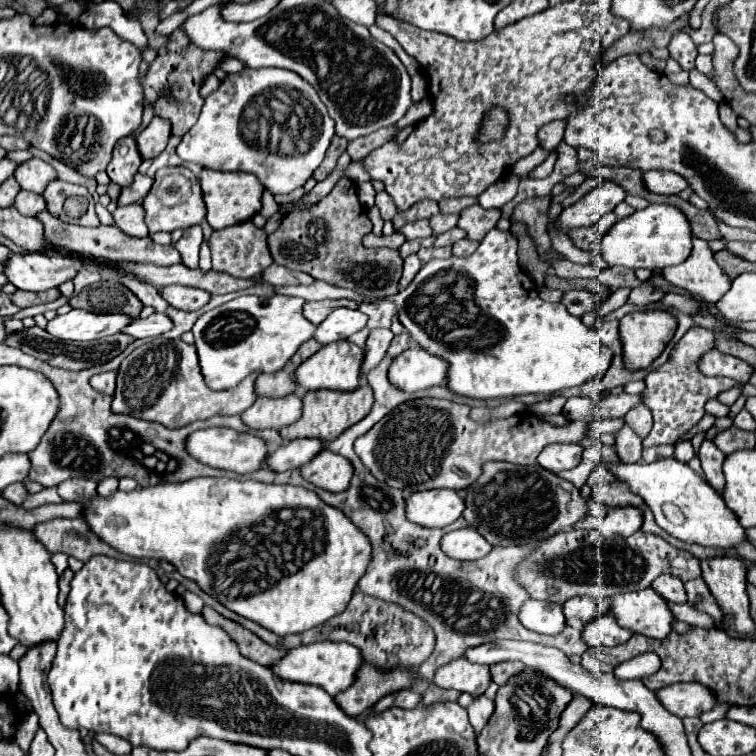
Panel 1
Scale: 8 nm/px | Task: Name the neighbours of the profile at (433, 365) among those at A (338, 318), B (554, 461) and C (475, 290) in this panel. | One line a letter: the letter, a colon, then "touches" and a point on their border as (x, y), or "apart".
A: apart
B: apart
C: touches (437, 356)

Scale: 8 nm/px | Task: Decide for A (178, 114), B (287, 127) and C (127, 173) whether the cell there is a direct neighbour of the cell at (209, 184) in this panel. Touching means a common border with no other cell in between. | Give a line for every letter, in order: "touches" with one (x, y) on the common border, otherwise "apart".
A: apart
B: touches (238, 170)
C: apart

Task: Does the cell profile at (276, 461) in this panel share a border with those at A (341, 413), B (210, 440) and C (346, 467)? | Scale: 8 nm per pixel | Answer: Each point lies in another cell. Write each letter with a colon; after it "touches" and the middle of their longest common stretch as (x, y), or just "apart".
A: touches (306, 437)
B: touches (267, 459)
C: touches (312, 458)

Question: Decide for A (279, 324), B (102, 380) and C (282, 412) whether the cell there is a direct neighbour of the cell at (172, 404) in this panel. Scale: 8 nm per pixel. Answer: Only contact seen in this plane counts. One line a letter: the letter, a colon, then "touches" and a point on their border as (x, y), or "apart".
A: touches (204, 380)
B: touches (115, 383)
C: touches (249, 407)

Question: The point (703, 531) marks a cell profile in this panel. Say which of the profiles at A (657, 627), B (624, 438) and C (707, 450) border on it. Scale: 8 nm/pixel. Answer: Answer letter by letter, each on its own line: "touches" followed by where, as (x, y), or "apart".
A: apart
B: touches (630, 462)
C: touches (711, 485)

